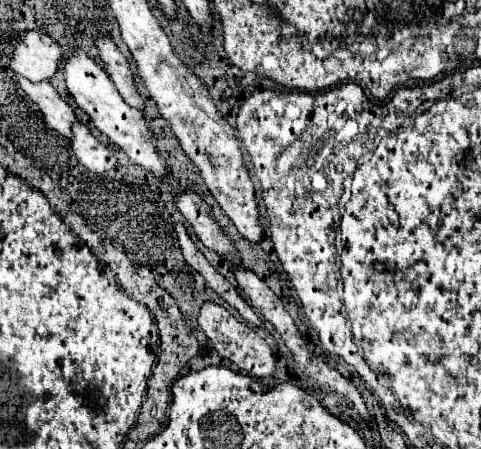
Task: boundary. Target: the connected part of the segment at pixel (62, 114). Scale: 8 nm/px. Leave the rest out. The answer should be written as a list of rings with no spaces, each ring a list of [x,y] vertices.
[[[28,79],[28,89],[24,93],[40,109],[46,127],[50,127],[52,131],[56,131],[64,137],[70,137],[70,125],[76,121],[76,115],[74,115],[72,107],[66,101],[62,101],[62,97],[56,93],[56,89],[52,93],[52,85],[48,81],[32,83]]]

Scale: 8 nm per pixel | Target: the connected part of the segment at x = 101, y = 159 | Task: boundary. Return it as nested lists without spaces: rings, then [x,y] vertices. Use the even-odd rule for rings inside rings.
[[[84,123],[72,125],[72,143],[70,143],[78,163],[82,163],[86,169],[94,173],[102,173],[106,169],[112,169],[116,165],[116,157],[110,155],[112,151],[98,143],[90,129]]]

